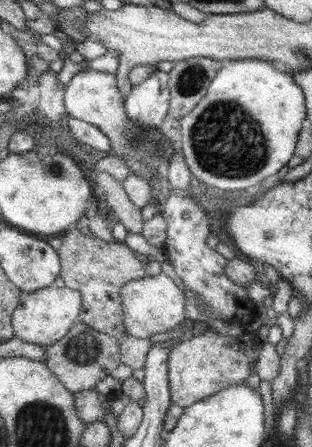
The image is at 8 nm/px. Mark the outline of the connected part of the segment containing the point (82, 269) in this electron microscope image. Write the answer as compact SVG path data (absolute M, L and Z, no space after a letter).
M79 230L65 233L57 255L60 256L61 279L65 281L67 288L75 289L81 294L82 307L78 321L94 330L115 336L117 341L123 339L126 328L121 291L128 281L145 278L144 264L125 244L105 242L93 235L86 236Z

